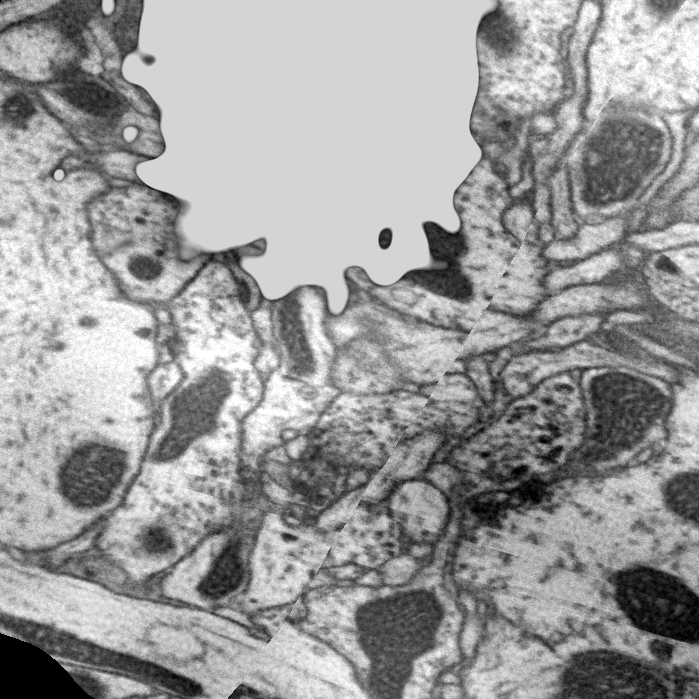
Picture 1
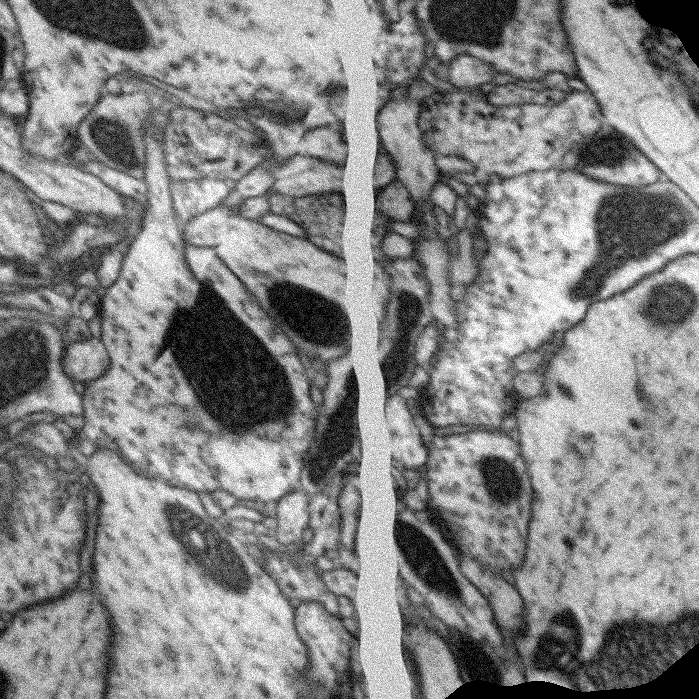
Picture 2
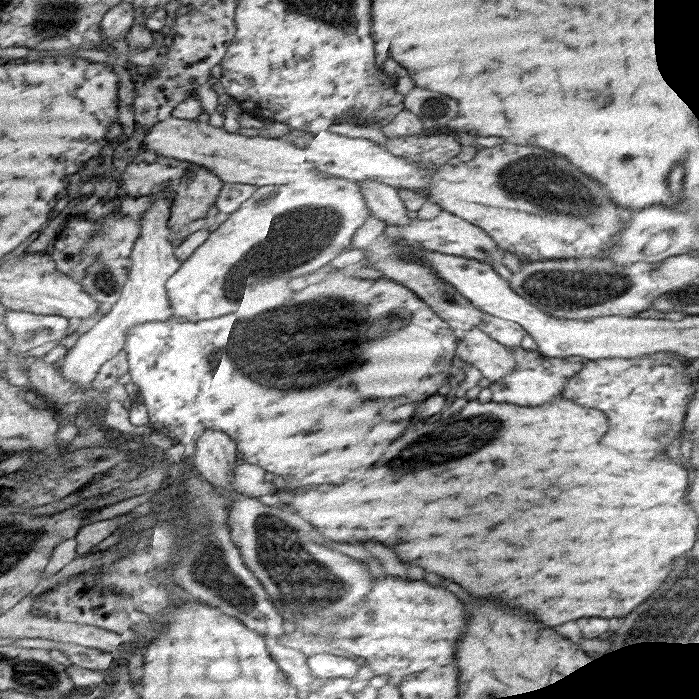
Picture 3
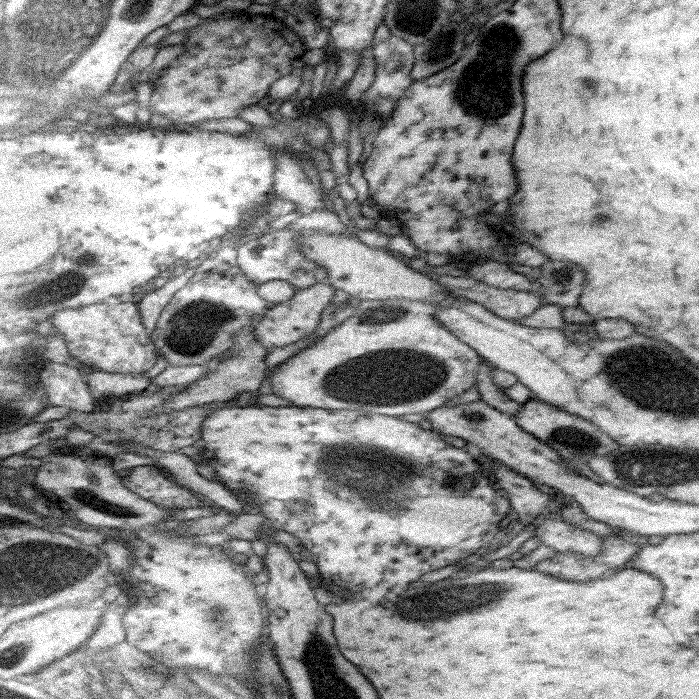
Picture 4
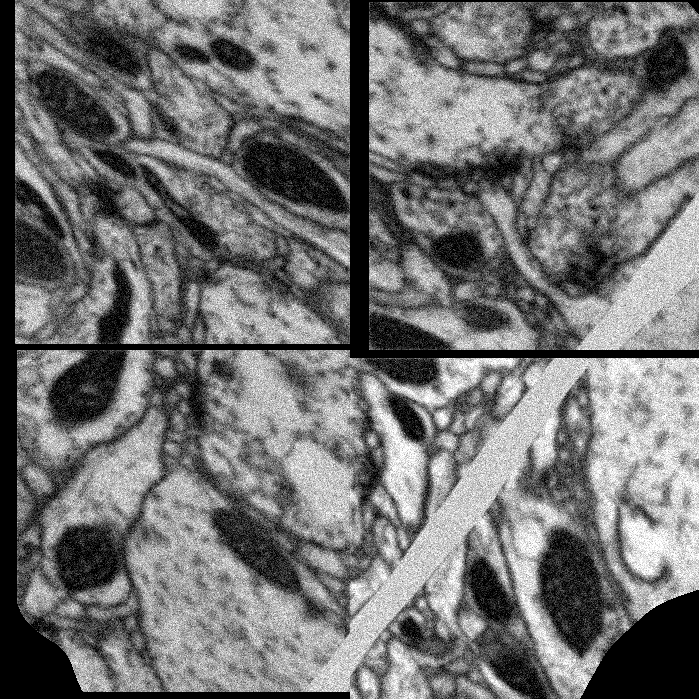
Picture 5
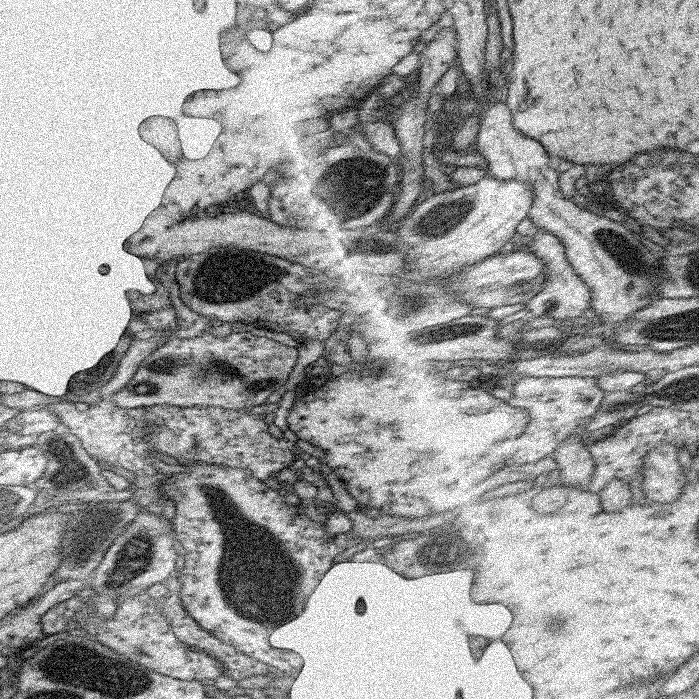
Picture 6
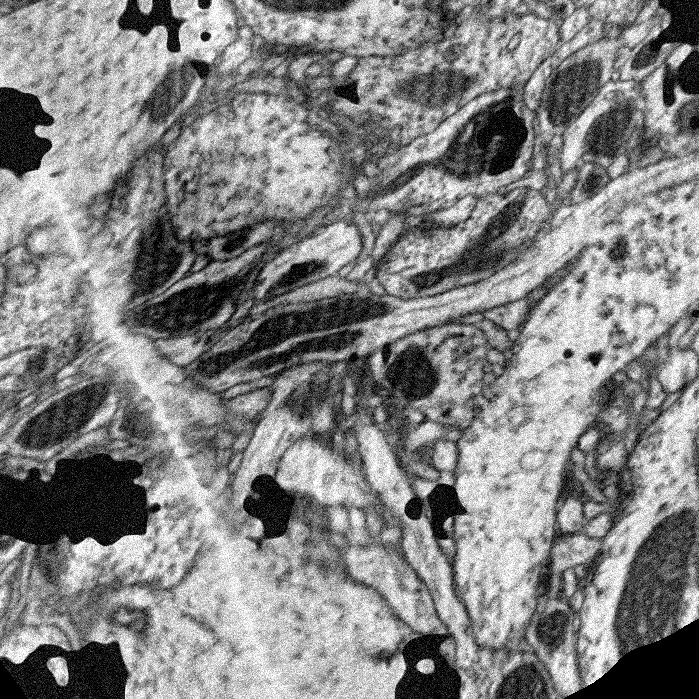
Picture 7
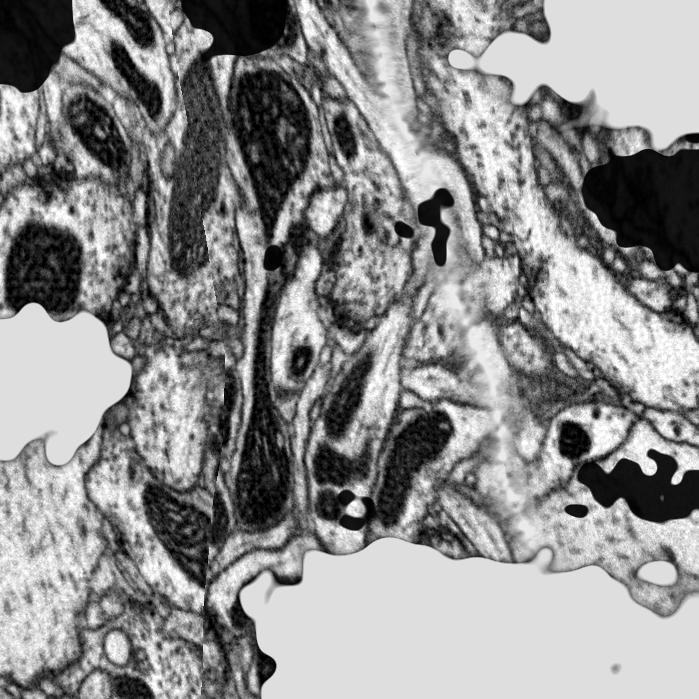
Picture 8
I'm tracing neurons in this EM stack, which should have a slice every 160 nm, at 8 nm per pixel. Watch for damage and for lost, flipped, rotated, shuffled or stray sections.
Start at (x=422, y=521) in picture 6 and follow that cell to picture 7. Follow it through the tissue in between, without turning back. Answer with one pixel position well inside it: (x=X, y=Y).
(x=232, y=56)

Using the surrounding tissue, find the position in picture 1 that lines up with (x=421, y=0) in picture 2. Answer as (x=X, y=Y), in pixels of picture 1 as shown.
(x=451, y=616)

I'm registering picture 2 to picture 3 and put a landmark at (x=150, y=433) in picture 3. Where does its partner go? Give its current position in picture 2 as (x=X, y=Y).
(x=88, y=299)

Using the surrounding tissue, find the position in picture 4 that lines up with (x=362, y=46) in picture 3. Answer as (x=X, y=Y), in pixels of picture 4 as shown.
(x=514, y=169)

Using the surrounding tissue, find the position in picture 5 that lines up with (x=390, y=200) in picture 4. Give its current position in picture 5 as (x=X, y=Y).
(x=535, y=234)

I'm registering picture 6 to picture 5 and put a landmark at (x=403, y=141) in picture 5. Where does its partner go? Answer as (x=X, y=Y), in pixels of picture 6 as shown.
(x=237, y=163)

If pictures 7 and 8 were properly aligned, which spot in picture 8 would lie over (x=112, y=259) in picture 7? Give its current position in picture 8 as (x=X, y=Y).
(x=171, y=565)

